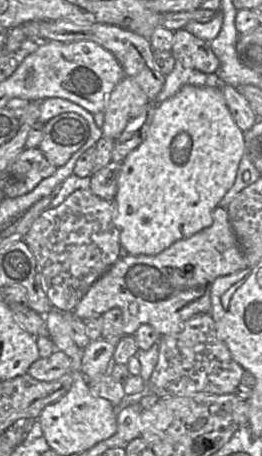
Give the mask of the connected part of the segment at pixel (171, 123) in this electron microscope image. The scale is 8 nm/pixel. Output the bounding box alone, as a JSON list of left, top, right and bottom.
[114,85,244,256]

